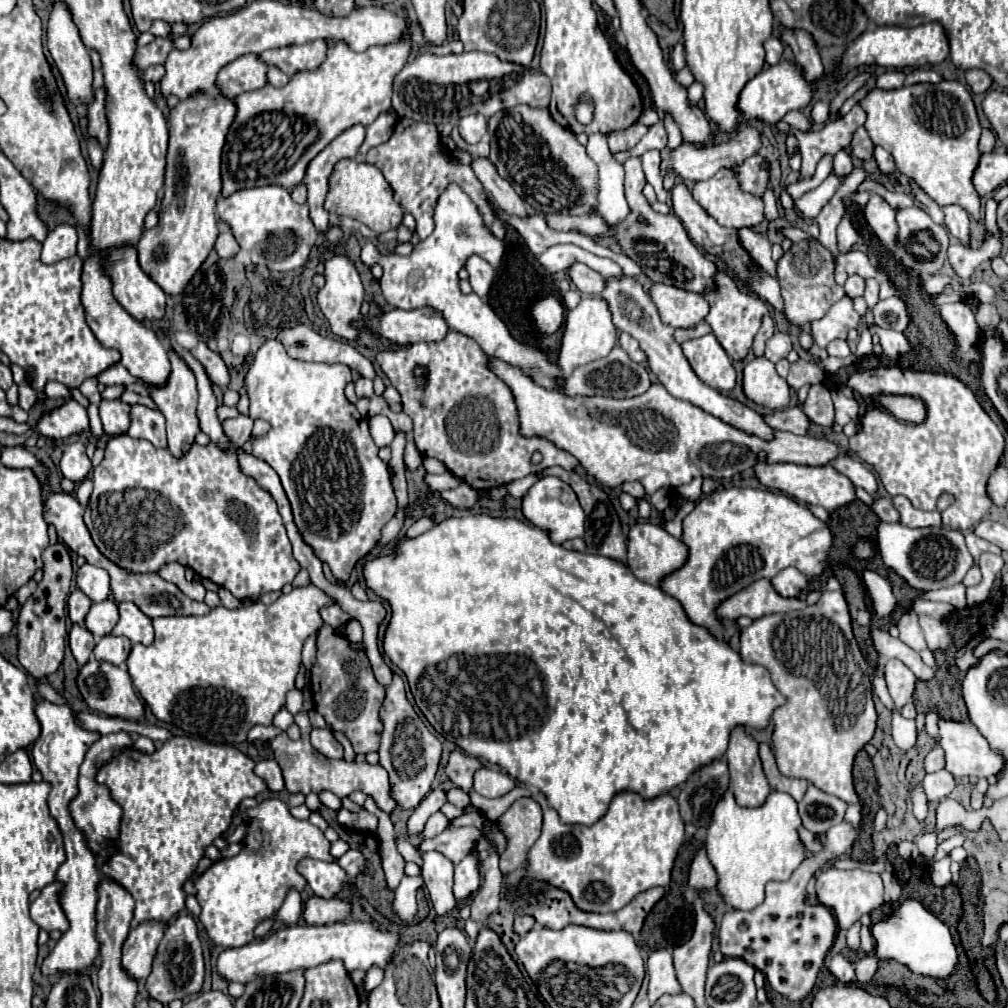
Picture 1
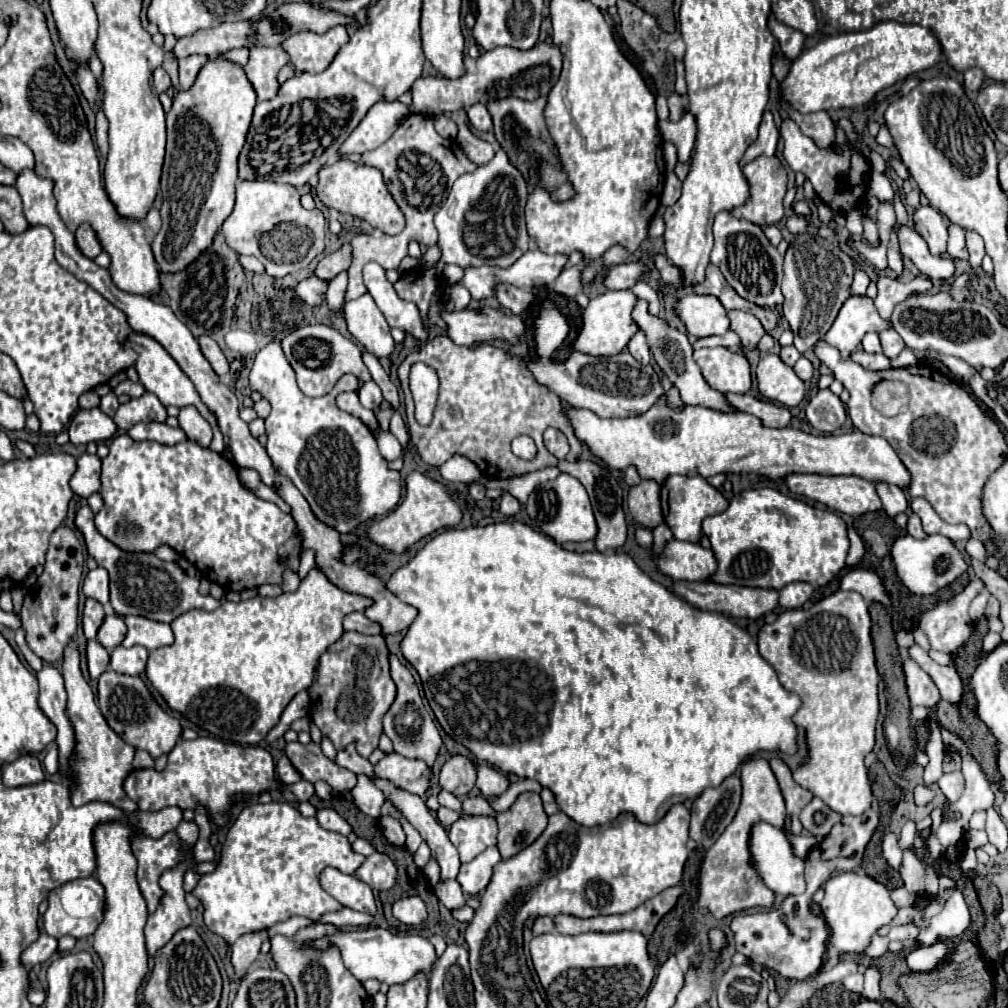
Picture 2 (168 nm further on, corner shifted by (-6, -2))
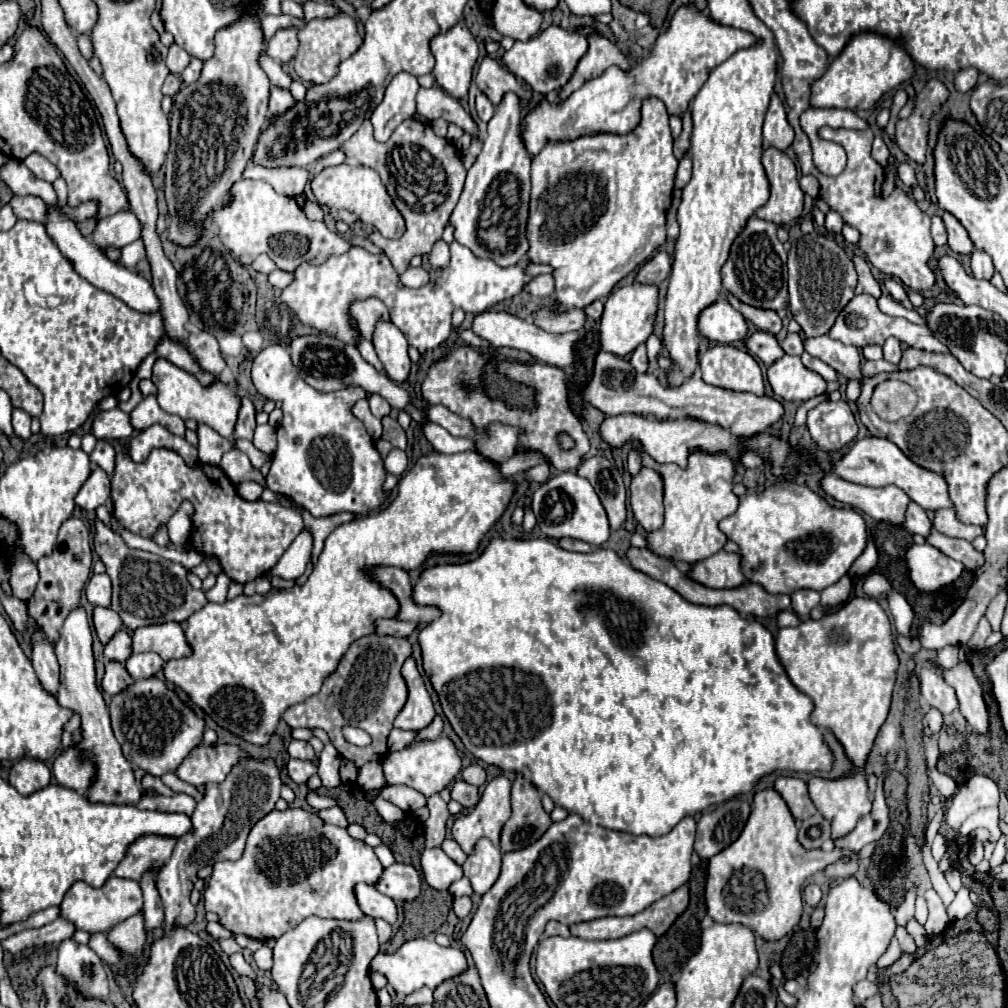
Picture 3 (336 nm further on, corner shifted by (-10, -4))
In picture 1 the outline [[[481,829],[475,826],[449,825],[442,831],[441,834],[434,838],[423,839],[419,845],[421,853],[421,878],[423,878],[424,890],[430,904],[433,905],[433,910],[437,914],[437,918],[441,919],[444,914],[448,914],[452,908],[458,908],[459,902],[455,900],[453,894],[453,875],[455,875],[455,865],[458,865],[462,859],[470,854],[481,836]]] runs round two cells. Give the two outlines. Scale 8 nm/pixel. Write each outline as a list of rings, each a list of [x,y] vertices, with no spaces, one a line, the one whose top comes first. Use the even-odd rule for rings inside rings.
[[[449,825],[434,838],[423,839],[419,851],[441,852],[452,864],[458,865],[475,849],[481,834],[481,829],[475,826]]]
[[[437,851],[421,853],[421,878],[423,878],[424,890],[437,918],[441,919],[448,914],[452,908],[458,908],[459,902],[453,894],[453,875],[455,875],[455,864],[452,864],[444,854]]]

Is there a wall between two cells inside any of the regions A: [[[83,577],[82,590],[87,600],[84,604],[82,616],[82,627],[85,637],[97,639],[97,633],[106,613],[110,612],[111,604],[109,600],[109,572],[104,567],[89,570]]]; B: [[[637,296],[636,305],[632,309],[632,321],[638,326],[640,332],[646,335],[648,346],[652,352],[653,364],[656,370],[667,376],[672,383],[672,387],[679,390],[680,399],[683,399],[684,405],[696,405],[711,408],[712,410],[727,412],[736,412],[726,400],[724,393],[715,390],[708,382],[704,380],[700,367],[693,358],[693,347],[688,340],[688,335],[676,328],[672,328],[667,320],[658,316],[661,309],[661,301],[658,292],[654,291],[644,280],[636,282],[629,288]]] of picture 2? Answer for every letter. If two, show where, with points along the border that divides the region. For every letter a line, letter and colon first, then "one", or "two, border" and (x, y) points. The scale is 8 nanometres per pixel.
A: two, border (87, 598), (93, 597), (107, 612)
B: two, border (637, 298), (642, 297), (647, 302), (648, 310), (657, 315)

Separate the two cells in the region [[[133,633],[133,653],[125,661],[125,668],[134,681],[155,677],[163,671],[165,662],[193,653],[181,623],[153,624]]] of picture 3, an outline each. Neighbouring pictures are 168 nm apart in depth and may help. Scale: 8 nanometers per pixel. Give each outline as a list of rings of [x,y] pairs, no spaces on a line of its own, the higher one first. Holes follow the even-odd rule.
[[[181,623],[153,624],[137,628],[133,633],[133,653],[156,652],[165,662],[185,658],[193,653]]]
[[[141,652],[132,653],[125,661],[125,668],[135,681],[155,677],[163,671],[164,664],[156,652]]]

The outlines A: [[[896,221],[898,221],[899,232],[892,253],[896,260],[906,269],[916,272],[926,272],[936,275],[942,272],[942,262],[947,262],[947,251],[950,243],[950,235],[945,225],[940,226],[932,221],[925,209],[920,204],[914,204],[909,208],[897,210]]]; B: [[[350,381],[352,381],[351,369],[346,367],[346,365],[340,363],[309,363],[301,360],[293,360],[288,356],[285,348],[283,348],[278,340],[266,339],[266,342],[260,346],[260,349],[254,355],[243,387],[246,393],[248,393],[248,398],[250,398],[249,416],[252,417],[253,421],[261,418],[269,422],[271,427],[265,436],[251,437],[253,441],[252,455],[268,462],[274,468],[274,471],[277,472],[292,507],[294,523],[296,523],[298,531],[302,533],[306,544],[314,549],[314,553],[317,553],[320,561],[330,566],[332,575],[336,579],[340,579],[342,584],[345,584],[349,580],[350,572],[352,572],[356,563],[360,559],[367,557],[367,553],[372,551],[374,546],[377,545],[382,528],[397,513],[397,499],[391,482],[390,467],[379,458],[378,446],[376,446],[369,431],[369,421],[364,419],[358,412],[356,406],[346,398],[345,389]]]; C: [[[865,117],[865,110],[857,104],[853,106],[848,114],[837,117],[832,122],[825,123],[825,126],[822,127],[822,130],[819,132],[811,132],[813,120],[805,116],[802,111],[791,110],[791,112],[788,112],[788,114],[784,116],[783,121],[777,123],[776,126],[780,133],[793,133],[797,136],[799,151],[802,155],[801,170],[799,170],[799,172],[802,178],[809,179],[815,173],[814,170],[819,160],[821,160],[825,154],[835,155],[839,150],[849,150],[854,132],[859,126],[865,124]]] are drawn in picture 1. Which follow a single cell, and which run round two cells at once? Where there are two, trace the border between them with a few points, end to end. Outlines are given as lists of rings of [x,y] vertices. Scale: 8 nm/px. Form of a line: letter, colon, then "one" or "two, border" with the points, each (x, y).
A: one
B: one
C: two, border (783, 121), (800, 131), (810, 131)

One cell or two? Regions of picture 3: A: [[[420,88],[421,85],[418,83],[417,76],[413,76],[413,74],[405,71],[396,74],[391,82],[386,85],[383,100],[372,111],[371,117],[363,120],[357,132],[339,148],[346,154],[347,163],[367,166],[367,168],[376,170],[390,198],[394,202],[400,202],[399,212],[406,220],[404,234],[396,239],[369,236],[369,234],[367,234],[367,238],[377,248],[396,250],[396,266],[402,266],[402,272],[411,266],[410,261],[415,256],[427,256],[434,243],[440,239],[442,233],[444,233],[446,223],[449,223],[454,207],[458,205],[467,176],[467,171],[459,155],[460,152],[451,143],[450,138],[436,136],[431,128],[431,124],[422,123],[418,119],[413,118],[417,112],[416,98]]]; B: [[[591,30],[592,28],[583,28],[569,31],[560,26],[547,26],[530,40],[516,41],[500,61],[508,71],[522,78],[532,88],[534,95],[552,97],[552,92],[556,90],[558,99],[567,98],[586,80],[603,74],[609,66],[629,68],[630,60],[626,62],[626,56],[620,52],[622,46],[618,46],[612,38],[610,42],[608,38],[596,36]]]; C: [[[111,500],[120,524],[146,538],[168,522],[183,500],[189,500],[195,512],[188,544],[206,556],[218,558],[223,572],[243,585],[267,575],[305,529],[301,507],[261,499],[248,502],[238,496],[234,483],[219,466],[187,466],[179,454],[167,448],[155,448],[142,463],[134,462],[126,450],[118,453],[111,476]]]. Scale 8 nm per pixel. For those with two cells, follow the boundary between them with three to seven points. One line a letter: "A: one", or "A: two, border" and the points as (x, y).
A: two, border (370, 118), (373, 135), (381, 142), (385, 141), (405, 119), (412, 118)
B: two, border (580, 30), (587, 38), (587, 50), (578, 61), (571, 76), (557, 92)
C: one

